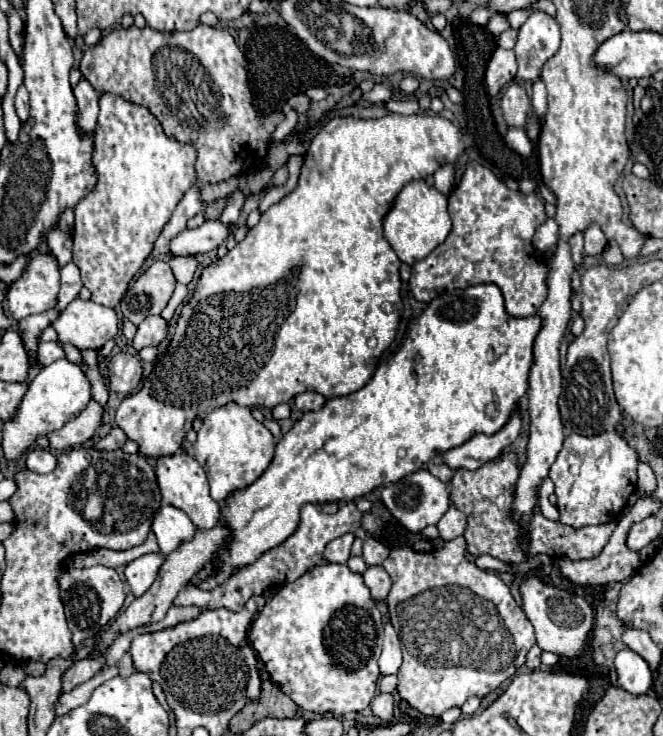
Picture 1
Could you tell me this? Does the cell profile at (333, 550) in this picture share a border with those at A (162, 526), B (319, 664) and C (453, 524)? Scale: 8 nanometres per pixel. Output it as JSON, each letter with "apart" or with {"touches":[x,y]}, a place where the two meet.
{"A":"apart","B":{"touches":[335,562]},"C":"apart"}

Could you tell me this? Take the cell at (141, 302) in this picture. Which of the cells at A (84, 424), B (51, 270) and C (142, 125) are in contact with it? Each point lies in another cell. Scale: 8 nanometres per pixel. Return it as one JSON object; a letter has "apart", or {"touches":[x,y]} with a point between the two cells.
{"A":"apart","B":"apart","C":{"touches":[129,285]}}

